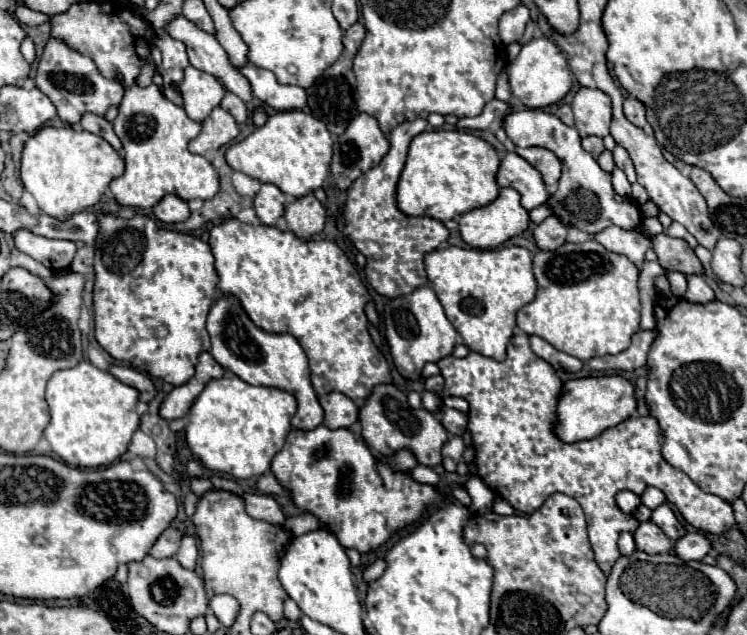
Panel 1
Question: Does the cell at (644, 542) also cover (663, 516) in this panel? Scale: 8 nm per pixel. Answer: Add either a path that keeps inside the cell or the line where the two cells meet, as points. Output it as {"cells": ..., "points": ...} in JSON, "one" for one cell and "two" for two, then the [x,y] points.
{"cells":"two","points":[[651,519],[674,543]]}

